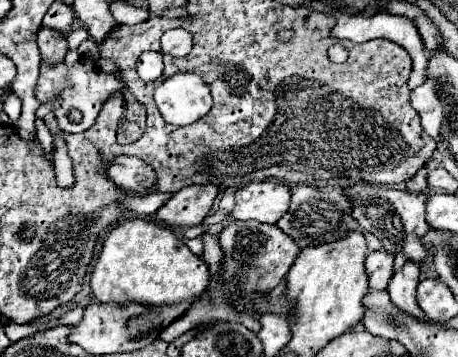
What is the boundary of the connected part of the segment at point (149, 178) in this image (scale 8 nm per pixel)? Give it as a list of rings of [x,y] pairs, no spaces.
[[[117,156],[105,168],[105,174],[119,190],[127,194],[145,194],[157,184],[155,170],[135,156]]]

